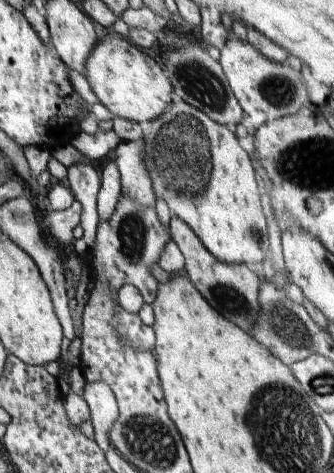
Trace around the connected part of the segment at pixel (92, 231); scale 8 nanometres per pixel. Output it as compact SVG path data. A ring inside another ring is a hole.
M85 156L83 158L85 162L77 162L67 168L70 191L83 208L80 225L84 234L74 241L75 251L81 256L91 250L97 240L97 196L101 188L101 176L96 164L90 163Z

